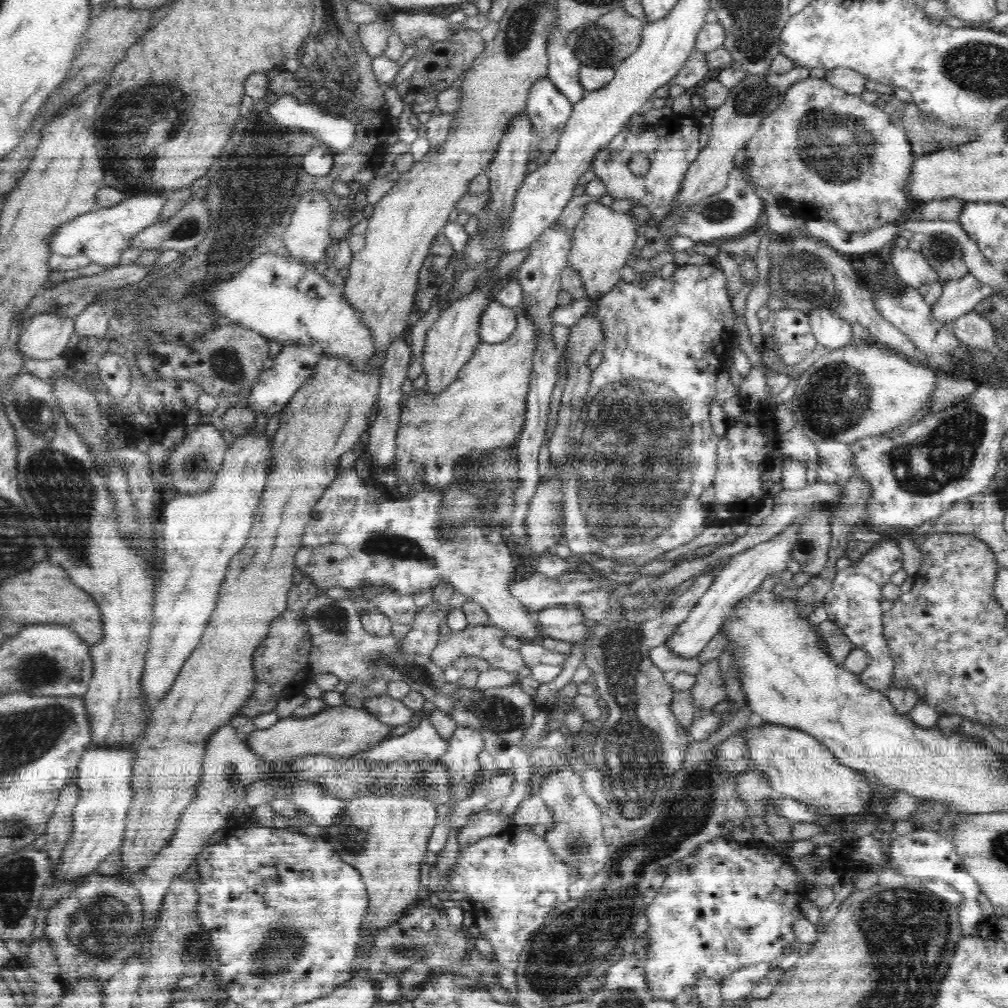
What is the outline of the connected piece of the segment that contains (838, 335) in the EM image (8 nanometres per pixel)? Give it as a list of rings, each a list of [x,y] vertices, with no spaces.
[[[816,307],[809,312],[811,331],[818,344],[831,350],[852,343],[852,329],[848,321],[830,308]]]

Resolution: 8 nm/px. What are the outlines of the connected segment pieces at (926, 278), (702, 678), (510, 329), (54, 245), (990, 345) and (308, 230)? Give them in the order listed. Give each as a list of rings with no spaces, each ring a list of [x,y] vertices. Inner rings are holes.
[[[896,247],[892,250],[892,266],[904,284],[918,289],[928,282],[936,281],[936,271],[928,265],[920,251]]]
[[[712,659],[700,667],[694,686],[691,688],[694,707],[701,710],[712,710],[715,705],[724,701],[726,685],[722,679],[718,659]]]
[[[500,301],[488,303],[480,317],[479,335],[482,343],[498,344],[510,338],[516,330],[517,313]]]
[[[162,191],[152,194],[142,194],[134,198],[126,198],[112,207],[97,207],[95,210],[62,224],[50,238],[50,254],[76,256],[85,254],[91,262],[103,266],[118,266],[120,254],[128,249],[132,236],[140,230],[152,226],[162,216],[163,207],[167,204],[173,191]]]
[[[970,310],[970,312],[952,320],[949,327],[954,335],[970,349],[993,352],[996,328],[990,316]]]
[[[304,192],[304,196],[298,200],[290,225],[284,230],[282,235],[285,249],[294,258],[301,258],[308,262],[319,263],[328,260],[328,246],[332,244],[331,230],[331,206],[330,201],[322,192]]]

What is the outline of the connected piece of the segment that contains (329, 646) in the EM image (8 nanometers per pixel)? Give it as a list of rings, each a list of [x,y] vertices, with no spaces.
[[[326,595],[318,596],[318,598],[310,600],[308,606],[300,611],[304,612],[304,621],[306,621],[312,636],[313,647],[310,649],[310,657],[308,659],[308,670],[314,674],[312,678],[315,678],[318,673],[332,673],[346,683],[354,682],[354,680],[372,682],[372,680],[376,681],[378,678],[388,681],[407,682],[412,691],[420,693],[426,701],[434,704],[436,710],[450,713],[452,719],[456,721],[457,727],[472,727],[476,731],[480,731],[480,736],[482,736],[484,741],[484,749],[492,755],[497,767],[501,770],[510,770],[515,776],[511,793],[504,798],[504,803],[498,813],[499,817],[505,816],[510,820],[510,816],[513,815],[523,801],[528,787],[528,780],[531,778],[530,753],[534,748],[522,747],[520,740],[528,732],[528,728],[532,726],[534,714],[538,711],[538,706],[536,706],[534,700],[526,692],[522,691],[519,684],[508,685],[504,688],[488,688],[484,691],[474,690],[474,688],[457,688],[454,683],[448,683],[444,680],[442,668],[434,664],[430,656],[420,653],[402,653],[400,651],[400,643],[398,643],[399,641],[396,638],[391,635],[374,636],[364,630],[360,618],[361,611],[352,600],[344,600],[344,598],[342,600],[334,600],[334,598],[329,598]]]

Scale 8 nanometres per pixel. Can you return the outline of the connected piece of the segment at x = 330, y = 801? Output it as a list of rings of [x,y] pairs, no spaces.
[[[296,783],[287,791],[296,808],[304,809],[318,826],[330,826],[344,816],[345,800],[337,795],[323,794],[315,783]]]

